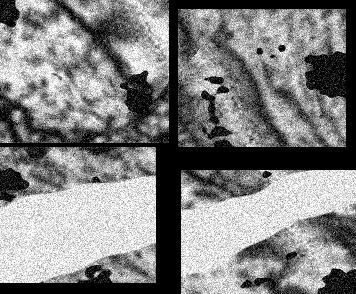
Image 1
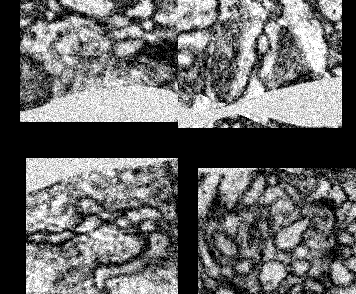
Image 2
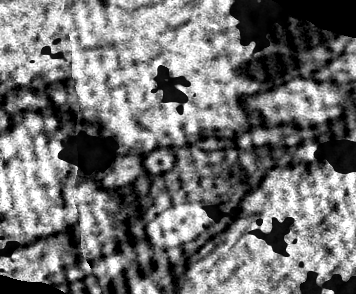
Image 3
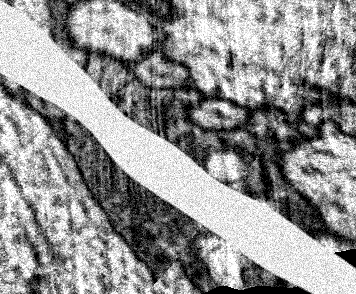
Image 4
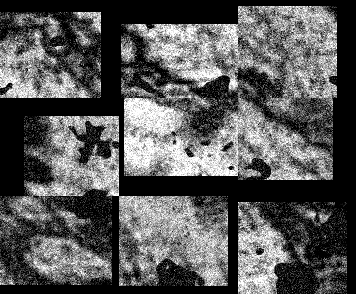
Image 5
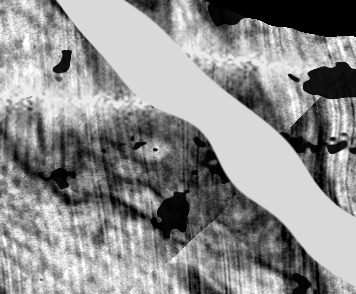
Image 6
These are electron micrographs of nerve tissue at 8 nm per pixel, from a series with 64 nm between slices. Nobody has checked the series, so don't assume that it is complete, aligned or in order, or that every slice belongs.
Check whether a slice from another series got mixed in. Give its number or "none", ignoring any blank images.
2

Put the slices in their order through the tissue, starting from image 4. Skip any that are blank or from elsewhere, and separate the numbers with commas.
4, 6, 5, 1, 3

